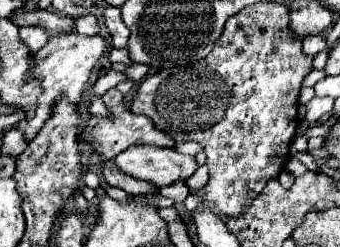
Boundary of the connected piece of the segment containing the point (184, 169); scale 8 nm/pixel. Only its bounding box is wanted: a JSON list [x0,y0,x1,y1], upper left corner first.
[115,145,197,189]

